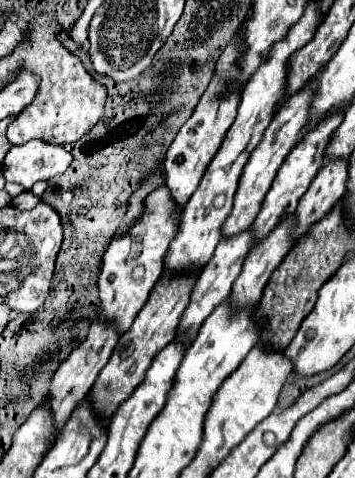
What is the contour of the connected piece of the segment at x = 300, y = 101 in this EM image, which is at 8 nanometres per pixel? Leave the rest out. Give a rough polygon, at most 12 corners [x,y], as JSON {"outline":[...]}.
{"outline":[[316,87],[278,111],[250,153],[222,237],[246,231],[300,139]]}

